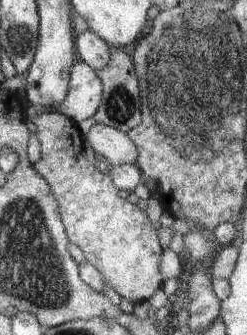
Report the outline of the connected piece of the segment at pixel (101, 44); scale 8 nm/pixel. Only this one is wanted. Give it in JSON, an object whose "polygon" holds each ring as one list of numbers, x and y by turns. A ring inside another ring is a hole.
{"polygon":[[88,29,74,34,74,43,78,50,78,57,86,62,93,70,105,68,110,59,111,46,96,33]]}

